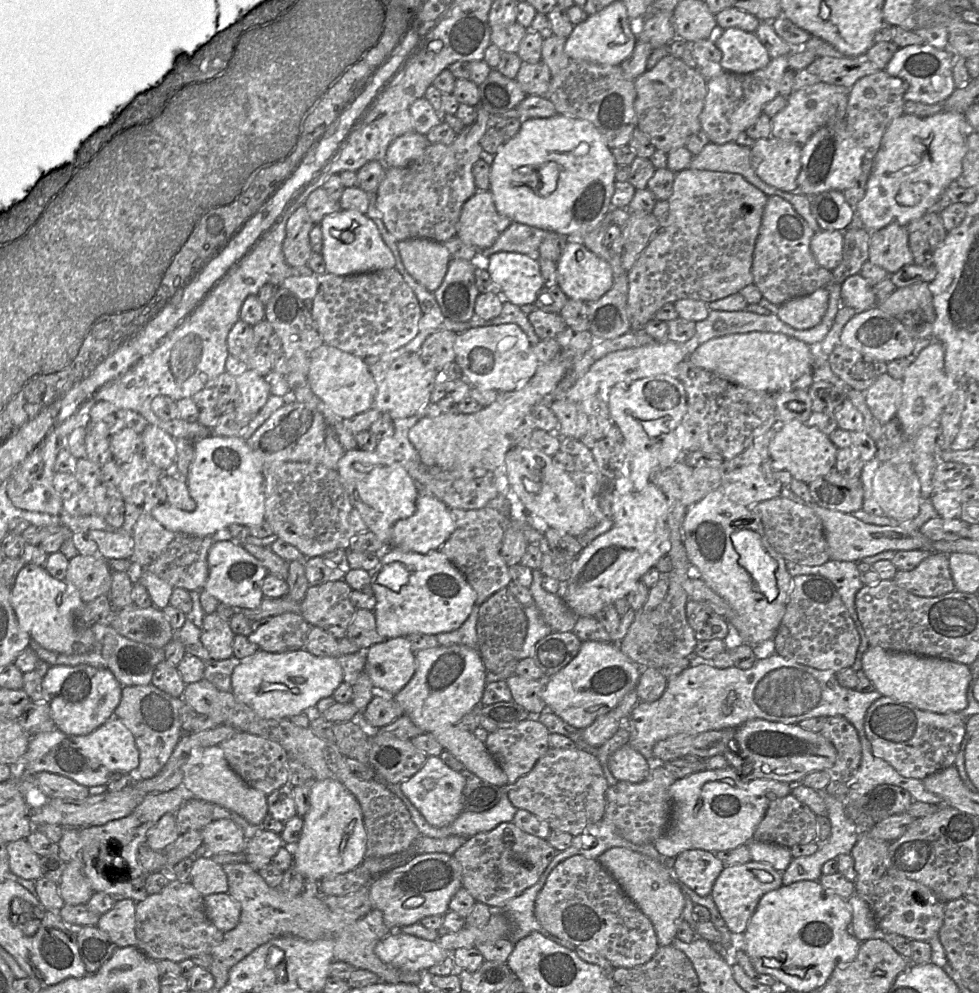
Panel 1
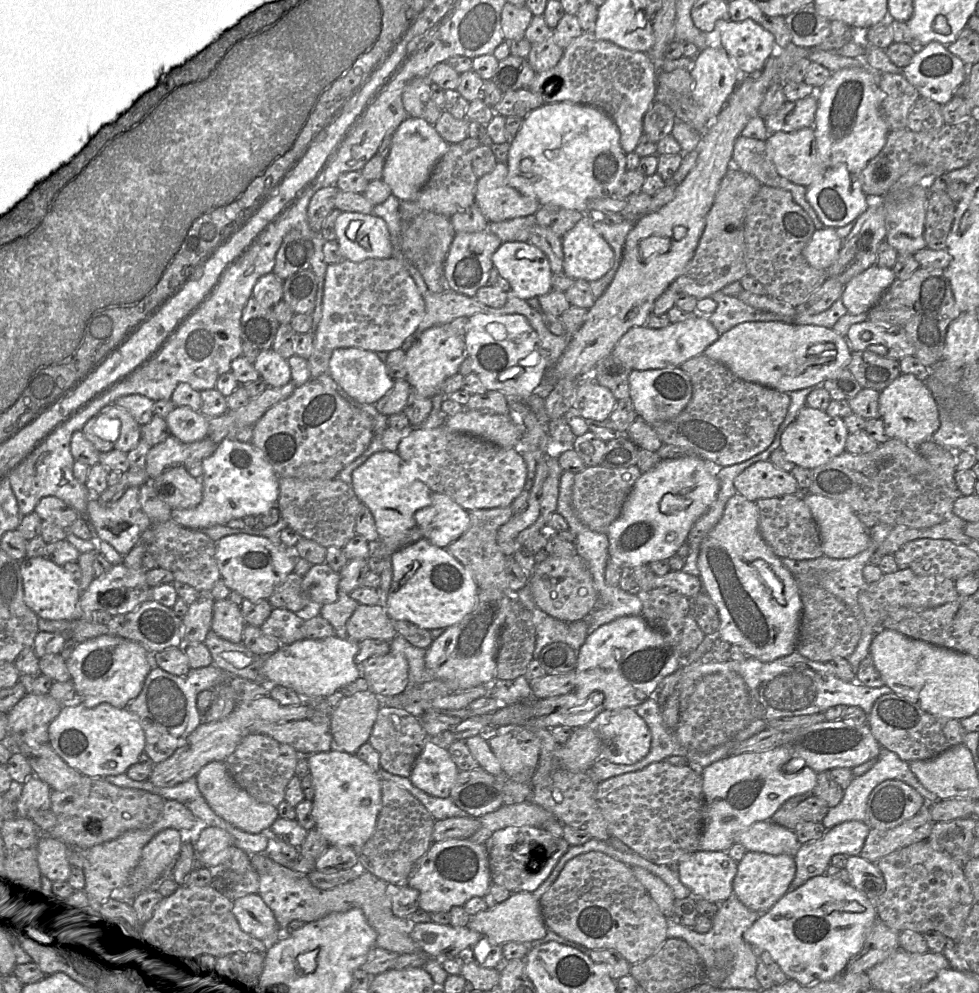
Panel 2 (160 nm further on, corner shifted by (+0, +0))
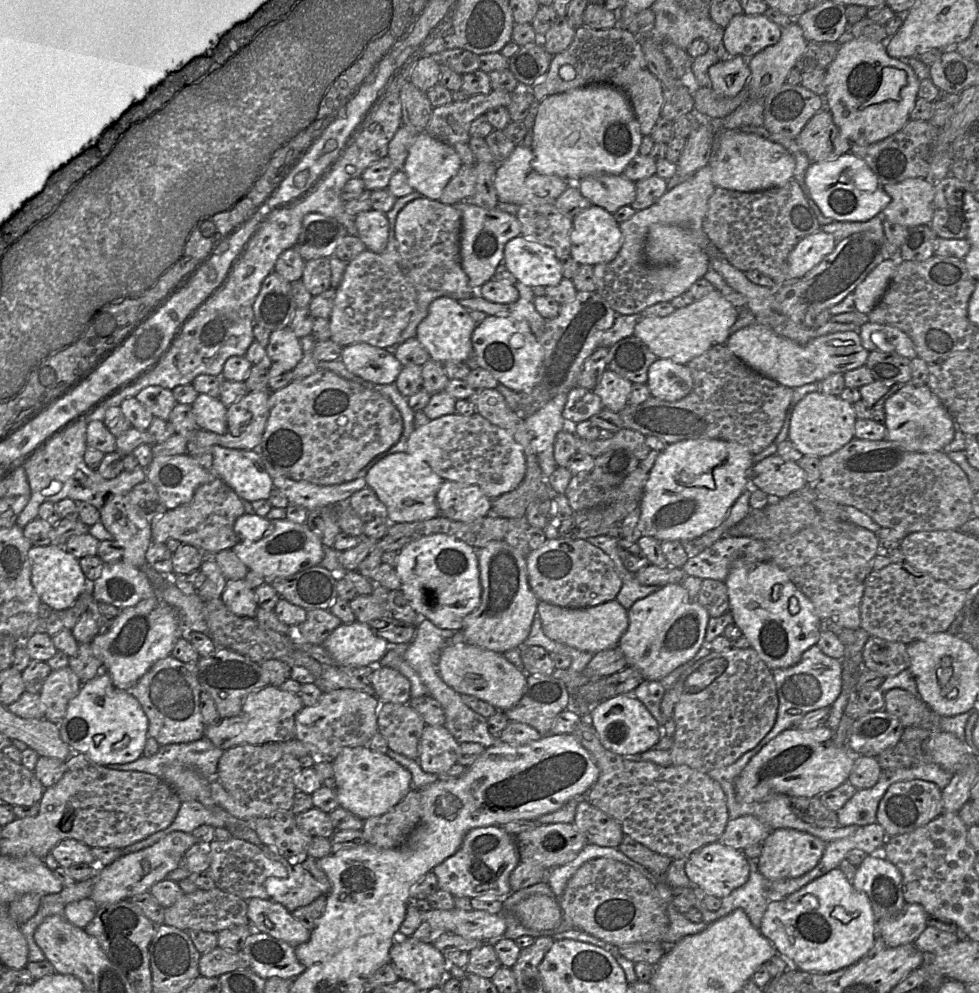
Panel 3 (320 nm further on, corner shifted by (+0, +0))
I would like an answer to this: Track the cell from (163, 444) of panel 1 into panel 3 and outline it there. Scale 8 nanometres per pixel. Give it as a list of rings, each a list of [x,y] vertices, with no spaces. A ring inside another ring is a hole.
[[[199,394],[192,403],[197,426],[206,431],[224,434],[227,431],[227,407],[218,397]]]

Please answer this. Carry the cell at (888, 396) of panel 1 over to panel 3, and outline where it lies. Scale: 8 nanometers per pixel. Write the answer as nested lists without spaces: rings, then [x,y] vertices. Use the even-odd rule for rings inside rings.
[[[907,383],[884,403],[886,435],[884,440],[913,452],[942,451],[952,441],[956,424],[938,397],[925,385]]]

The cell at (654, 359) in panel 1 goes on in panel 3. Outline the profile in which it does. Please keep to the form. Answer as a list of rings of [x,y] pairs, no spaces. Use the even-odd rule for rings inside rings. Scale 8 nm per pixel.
[[[713,290],[705,297],[675,309],[664,317],[642,317],[633,335],[641,339],[658,359],[687,364],[716,344],[723,344],[729,337],[729,329],[736,321],[739,309],[719,291]]]

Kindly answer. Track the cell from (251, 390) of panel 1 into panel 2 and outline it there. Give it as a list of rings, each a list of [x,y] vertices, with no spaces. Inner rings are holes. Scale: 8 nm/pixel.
[[[273,349],[261,351],[253,364],[268,387],[282,387],[291,381],[288,360]]]

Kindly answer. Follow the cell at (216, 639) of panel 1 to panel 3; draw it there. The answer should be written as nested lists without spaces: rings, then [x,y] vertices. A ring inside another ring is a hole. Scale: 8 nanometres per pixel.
[[[244,579],[229,580],[222,592],[221,600],[237,616],[255,618],[258,608],[254,589]]]

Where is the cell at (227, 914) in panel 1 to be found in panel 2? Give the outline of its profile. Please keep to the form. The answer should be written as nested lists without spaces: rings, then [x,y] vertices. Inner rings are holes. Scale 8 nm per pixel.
[[[258,894],[233,899],[233,914],[241,929],[263,941],[266,949],[282,936],[273,912]]]

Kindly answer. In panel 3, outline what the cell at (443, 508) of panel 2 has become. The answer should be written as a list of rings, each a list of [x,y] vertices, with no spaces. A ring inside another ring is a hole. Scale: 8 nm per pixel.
[[[444,481],[437,492],[440,516],[473,522],[490,514],[492,499],[475,484]]]

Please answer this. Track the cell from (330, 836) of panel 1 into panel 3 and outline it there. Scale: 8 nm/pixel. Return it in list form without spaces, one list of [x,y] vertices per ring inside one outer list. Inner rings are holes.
[[[367,746],[344,748],[331,763],[338,807],[363,820],[386,813],[412,789],[411,773],[405,767]]]

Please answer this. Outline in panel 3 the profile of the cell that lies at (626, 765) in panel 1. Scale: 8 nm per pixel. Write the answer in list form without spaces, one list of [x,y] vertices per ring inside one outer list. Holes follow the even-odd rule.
[[[632,694],[617,695],[593,705],[589,722],[595,728],[601,744],[622,756],[641,754],[655,747],[662,737],[662,728],[657,720]]]

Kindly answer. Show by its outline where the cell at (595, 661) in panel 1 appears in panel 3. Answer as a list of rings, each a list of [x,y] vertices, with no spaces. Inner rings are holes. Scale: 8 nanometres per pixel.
[[[681,583],[660,587],[636,601],[627,612],[628,627],[617,647],[624,654],[627,667],[638,670],[643,681],[660,681],[674,669],[689,662],[705,642],[709,614]]]

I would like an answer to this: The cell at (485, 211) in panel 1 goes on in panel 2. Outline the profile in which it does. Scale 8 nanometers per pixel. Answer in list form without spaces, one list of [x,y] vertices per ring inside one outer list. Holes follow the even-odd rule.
[[[506,163],[496,164],[494,169],[479,178],[475,192],[475,204],[489,223],[521,216],[534,215],[541,204],[525,196],[507,183]]]

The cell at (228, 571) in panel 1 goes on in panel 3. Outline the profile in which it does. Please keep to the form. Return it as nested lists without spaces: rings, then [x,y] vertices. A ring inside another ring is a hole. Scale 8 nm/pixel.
[[[243,514],[234,525],[237,543],[232,551],[248,570],[261,575],[266,583],[277,577],[286,577],[303,569],[318,566],[324,556],[319,537],[306,524],[296,524],[287,519],[268,519],[256,514]]]

